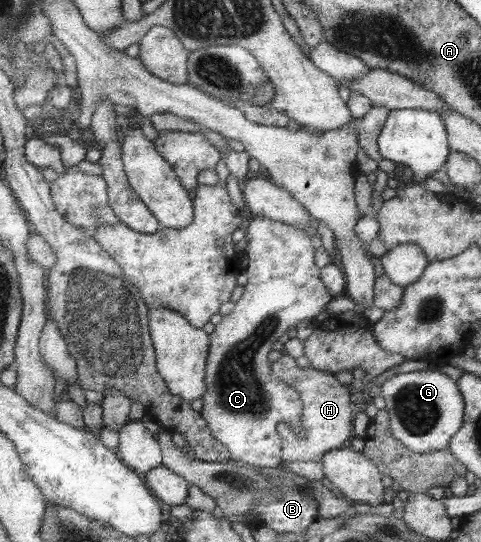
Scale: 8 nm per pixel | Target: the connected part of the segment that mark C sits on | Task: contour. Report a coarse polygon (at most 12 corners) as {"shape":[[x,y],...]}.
{"shape":[[252,218],[247,282],[209,335],[201,418],[278,467],[303,436],[272,342],[332,296],[304,230]]}

